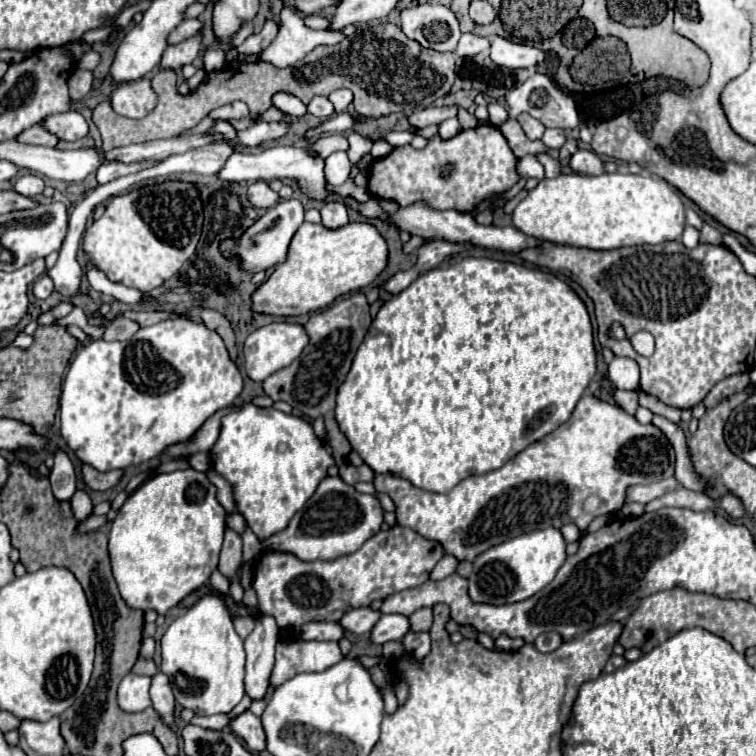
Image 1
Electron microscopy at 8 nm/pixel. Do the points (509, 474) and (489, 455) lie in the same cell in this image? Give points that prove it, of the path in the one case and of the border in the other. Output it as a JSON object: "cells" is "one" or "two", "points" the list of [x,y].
{"cells":"two","points":[[460,482],[469,476],[498,470],[511,458],[519,454],[519,452],[522,452],[534,443]]}

